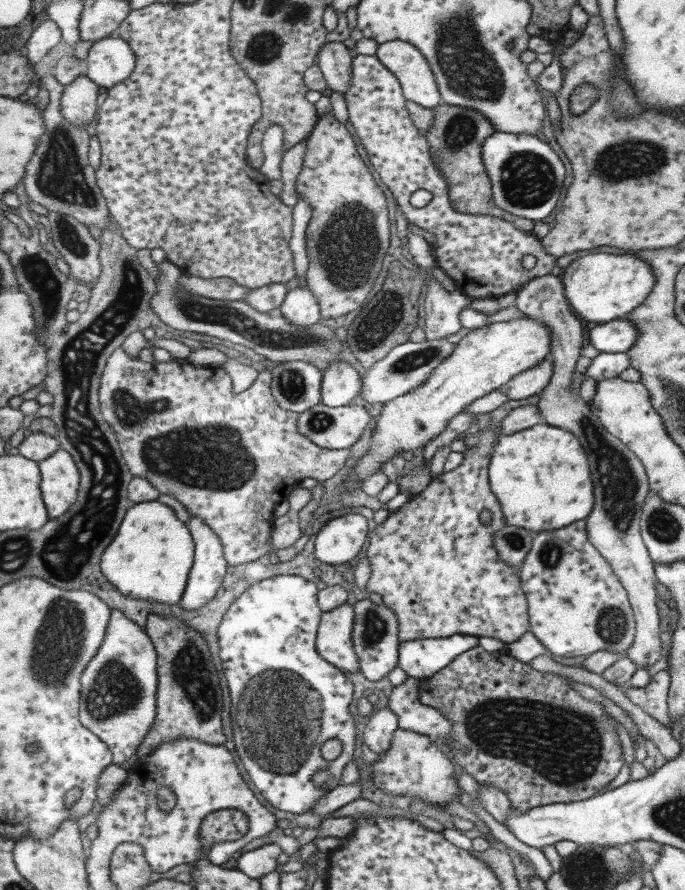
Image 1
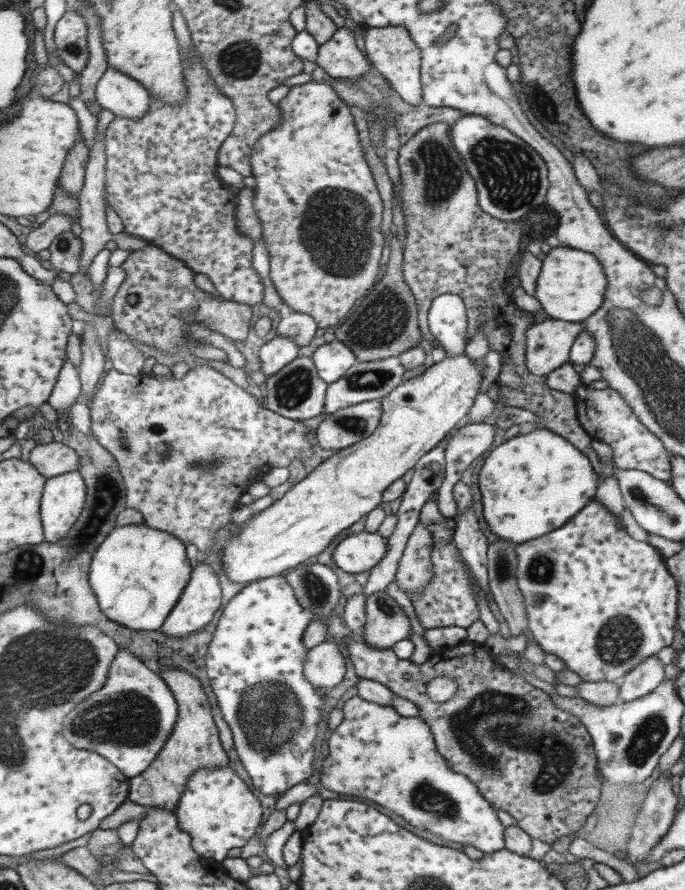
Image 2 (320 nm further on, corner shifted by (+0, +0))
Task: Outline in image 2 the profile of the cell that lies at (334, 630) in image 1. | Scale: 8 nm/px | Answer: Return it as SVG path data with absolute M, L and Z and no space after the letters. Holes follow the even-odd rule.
M330 639L308 652L305 673L317 688L332 690L342 683L347 672L347 658L339 644Z

